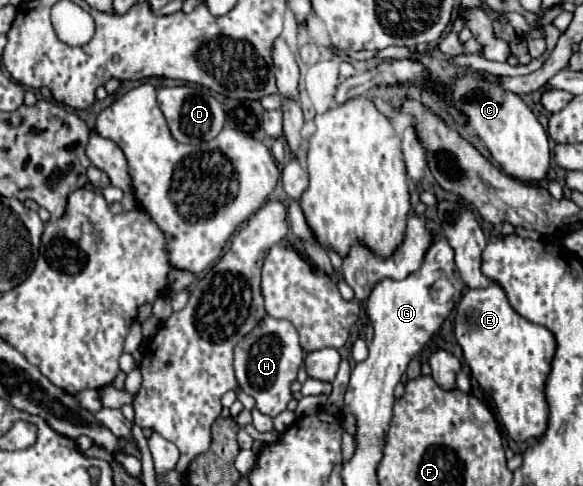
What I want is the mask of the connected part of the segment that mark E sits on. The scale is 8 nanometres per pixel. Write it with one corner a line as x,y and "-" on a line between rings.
491,283
487,289
467,289
461,297
455,317
455,337
471,376
491,395
495,413
509,431
509,437
517,443
543,437
549,421
545,383
557,349
553,333
517,315
505,299
501,285

